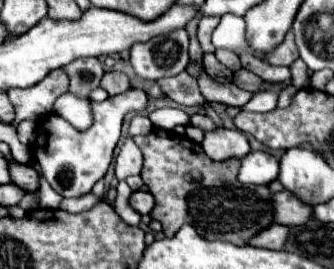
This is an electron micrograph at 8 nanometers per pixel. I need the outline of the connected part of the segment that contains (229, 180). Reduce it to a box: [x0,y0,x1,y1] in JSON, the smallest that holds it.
[133,130,273,246]

